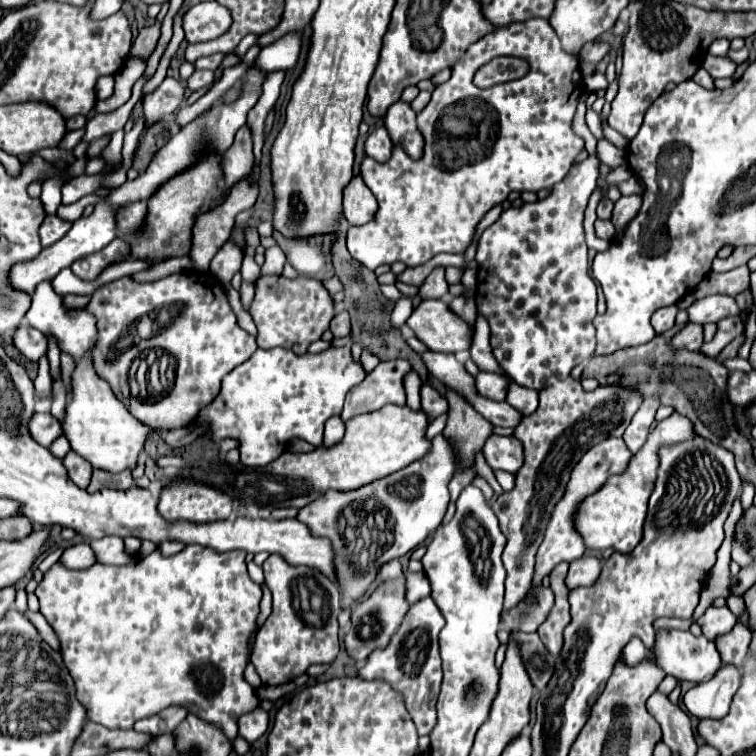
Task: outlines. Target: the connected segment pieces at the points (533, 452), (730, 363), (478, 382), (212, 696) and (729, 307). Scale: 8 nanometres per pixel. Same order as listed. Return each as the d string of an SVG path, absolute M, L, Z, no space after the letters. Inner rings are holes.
M569 377L567 381L539 391L537 411L527 415L515 427L513 435L523 443L523 469L515 473L515 487L501 493L497 501L491 503L491 509L499 519L499 529L507 537L503 551L503 565L507 569L505 609L515 607L531 589L535 555L543 541L551 513L565 493L571 469L591 445L597 445L607 437L621 437L641 401L643 399L629 389L597 387L587 393L581 389L579 381Z
M740 357L732 358L732 359L727 359L724 361L723 365L730 371L743 371L748 373L751 371L753 368L751 367L751 364L747 359L743 359Z
M479 373L475 377L475 389L481 397L503 401L505 391L507 391L507 377L499 377L495 373Z
M187 545L187 549L183 549L181 553L171 555L171 557L165 557L159 549L155 549L153 553L145 555L137 563L123 565L123 567L95 563L89 569L73 571L73 569L63 567L61 563L55 563L43 575L43 581L35 589L39 603L41 603L41 613L47 619L47 623L53 627L55 635L59 637L63 663L65 663L67 671L69 671L69 675L73 677L73 683L75 683L75 697L85 707L89 721L101 723L103 727L109 727L109 729L133 729L133 723L137 719L151 717L151 715L163 711L171 705L179 705L179 707L185 707L187 713L193 713L199 719L219 727L229 741L233 741L237 737L237 719L243 713L249 713L251 709L255 709L255 705L259 705L255 689L249 683L245 683L245 677L243 677L243 671L245 671L245 665L247 665L247 659L249 659L247 639L249 639L251 631L255 629L255 617L259 613L259 601L261 601L261 587L255 585L251 581L249 573L247 573L245 555L247 553L239 551L239 549L217 553L215 549L209 549L209 547L203 547L203 545ZM207 669L213 669L217 673L217 679L207 681Z
M711 295L705 299L699 299L695 305L691 305L687 309L689 313L689 321L691 323L717 323L723 317L731 317L731 315L739 315L741 309L735 303L735 297L729 295Z

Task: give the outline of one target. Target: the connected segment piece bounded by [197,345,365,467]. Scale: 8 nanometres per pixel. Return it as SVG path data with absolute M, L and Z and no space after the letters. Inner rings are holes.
M329 347L317 355L305 353L305 355L295 355L289 349L257 349L251 359L247 359L243 365L239 365L235 371L231 371L225 381L221 393L215 397L215 401L199 413L197 419L209 421L213 439L221 441L225 437L235 437L241 441L239 451L241 451L241 461L247 463L249 467L259 467L271 463L279 453L285 451L289 439L301 437L309 441L311 445L319 447L323 445L323 425L331 415L339 415L343 409L345 395L351 387L359 385L365 379L365 371L361 363L353 361L351 357L351 347Z

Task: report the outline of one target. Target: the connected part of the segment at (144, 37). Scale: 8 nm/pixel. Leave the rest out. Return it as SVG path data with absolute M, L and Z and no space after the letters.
M155 23L151 27L143 27L139 31L131 51L129 51L129 57L141 57L147 61L151 57L151 53L155 51L159 37L161 37L161 25L159 23Z

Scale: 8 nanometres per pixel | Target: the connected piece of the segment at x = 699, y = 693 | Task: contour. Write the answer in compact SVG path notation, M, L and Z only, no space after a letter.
M723 665L707 683L699 683L685 693L685 707L697 719L721 719L727 715L739 685L739 669L733 665Z

